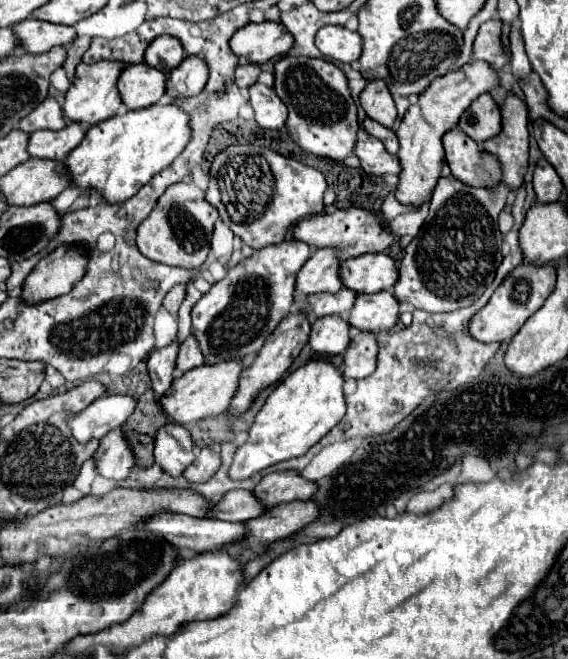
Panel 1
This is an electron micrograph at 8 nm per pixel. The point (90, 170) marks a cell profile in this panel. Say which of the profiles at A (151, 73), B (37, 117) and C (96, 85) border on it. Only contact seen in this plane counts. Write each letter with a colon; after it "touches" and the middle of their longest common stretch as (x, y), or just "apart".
A: touches (140, 107)
B: apart
C: touches (106, 119)

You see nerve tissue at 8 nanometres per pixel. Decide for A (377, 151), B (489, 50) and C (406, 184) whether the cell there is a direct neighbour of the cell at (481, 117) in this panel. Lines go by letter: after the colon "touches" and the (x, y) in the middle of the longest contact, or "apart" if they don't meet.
A: apart
B: apart
C: touches (469, 105)

